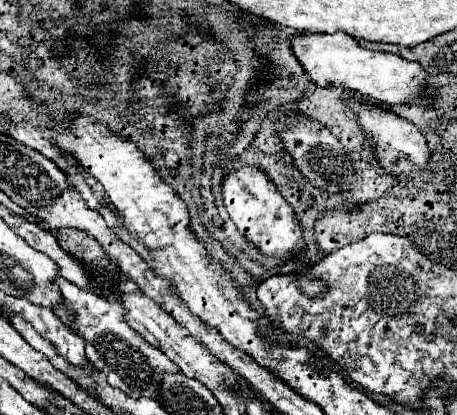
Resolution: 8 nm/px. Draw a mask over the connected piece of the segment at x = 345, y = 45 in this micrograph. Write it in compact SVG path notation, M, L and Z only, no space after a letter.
M303 33L293 37L291 45L309 79L319 87L325 87L327 83L345 85L347 89L359 91L361 95L367 95L385 105L403 103L423 109L439 109L437 99L427 95L427 71L415 61L407 61L395 53L367 49L345 33Z

